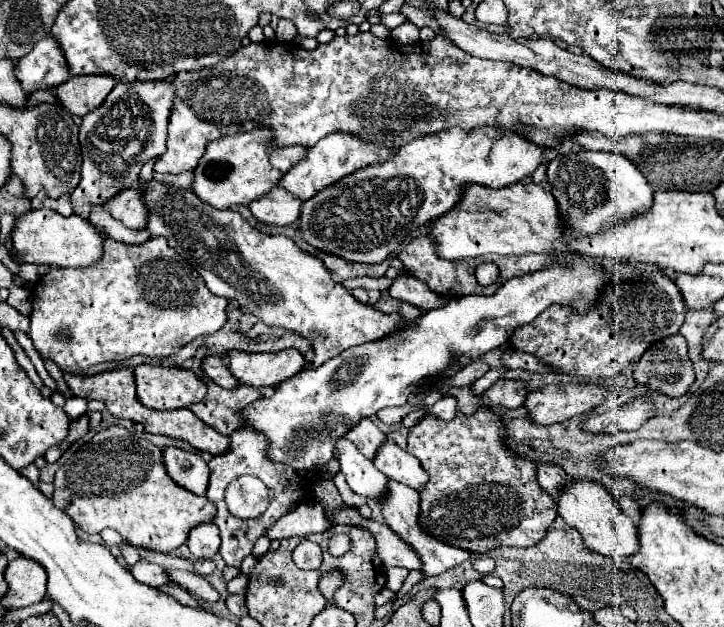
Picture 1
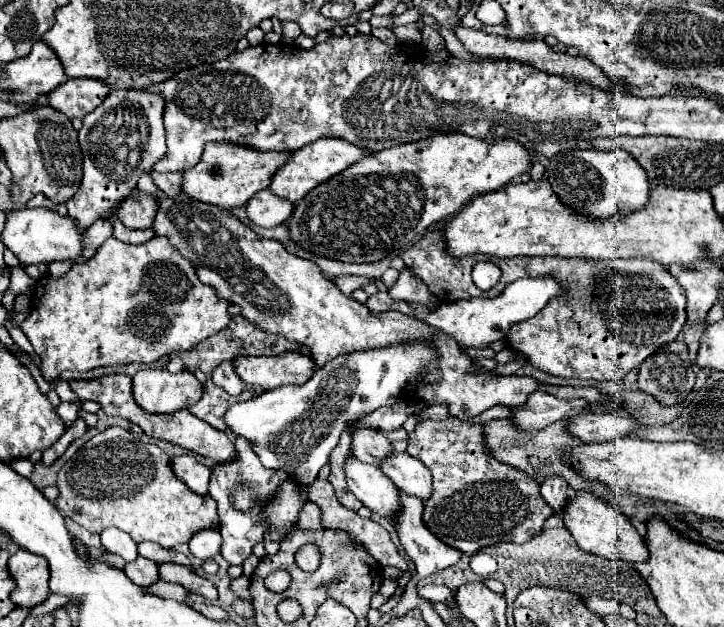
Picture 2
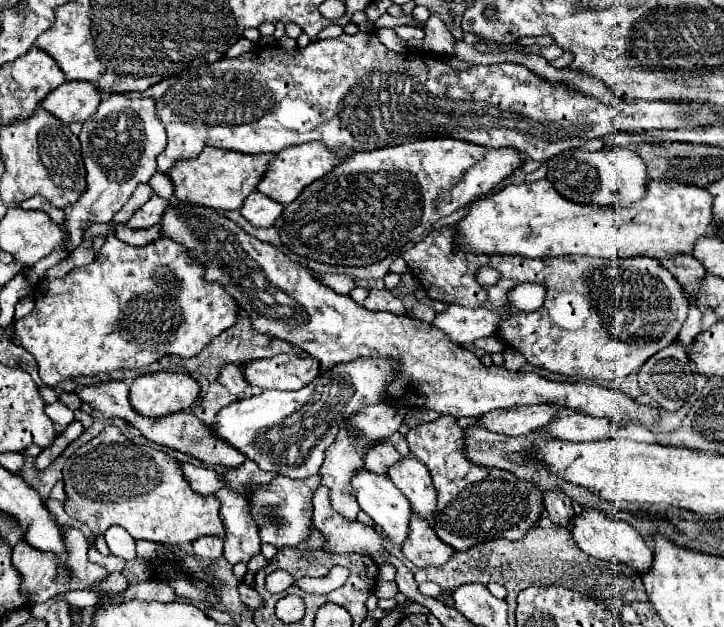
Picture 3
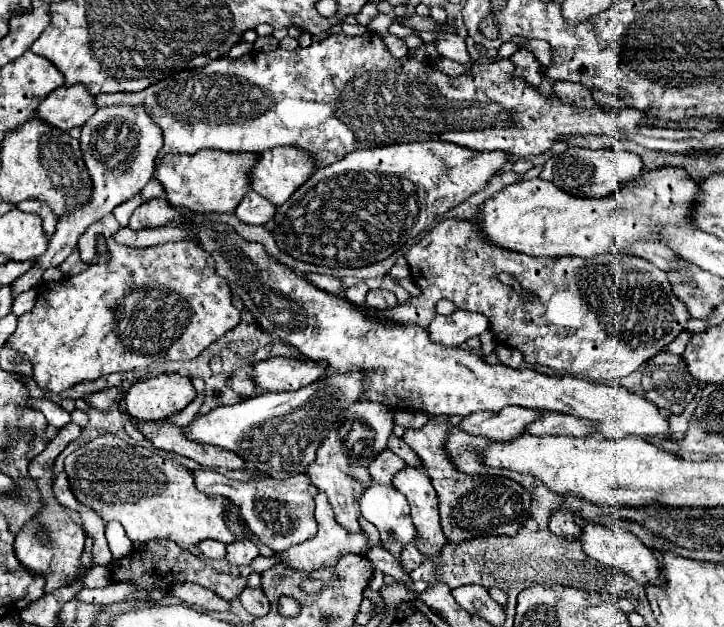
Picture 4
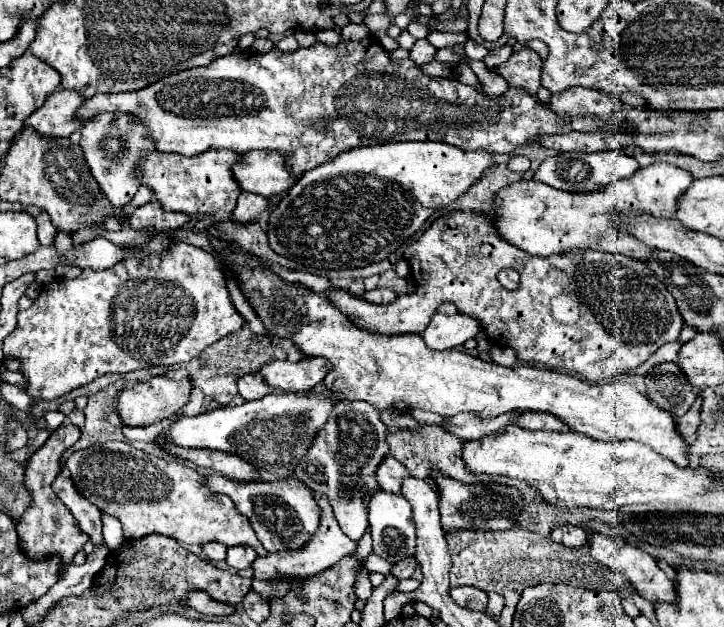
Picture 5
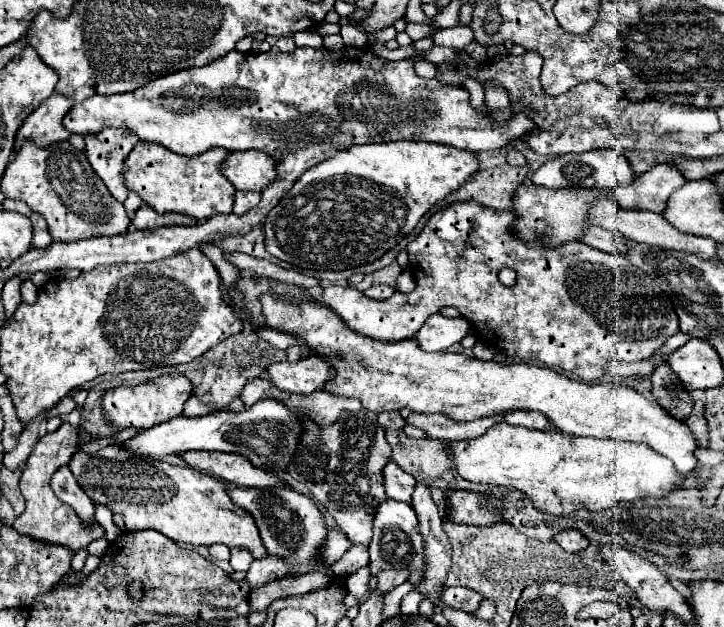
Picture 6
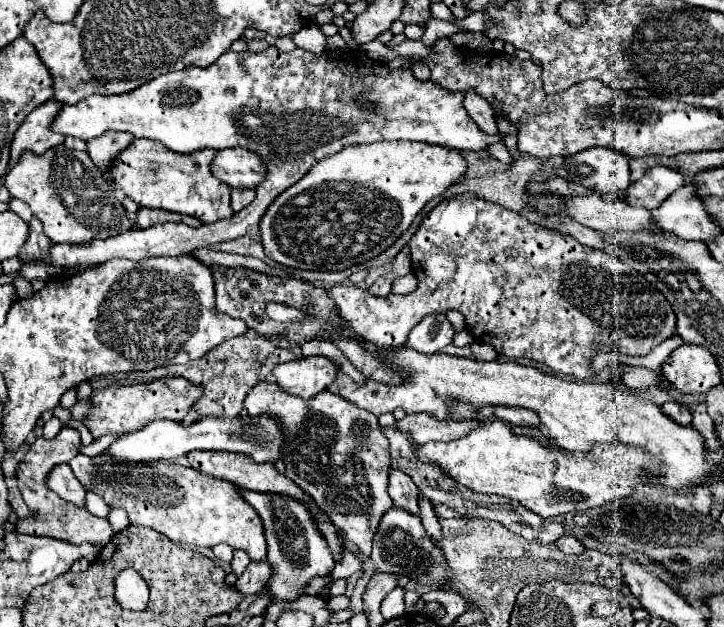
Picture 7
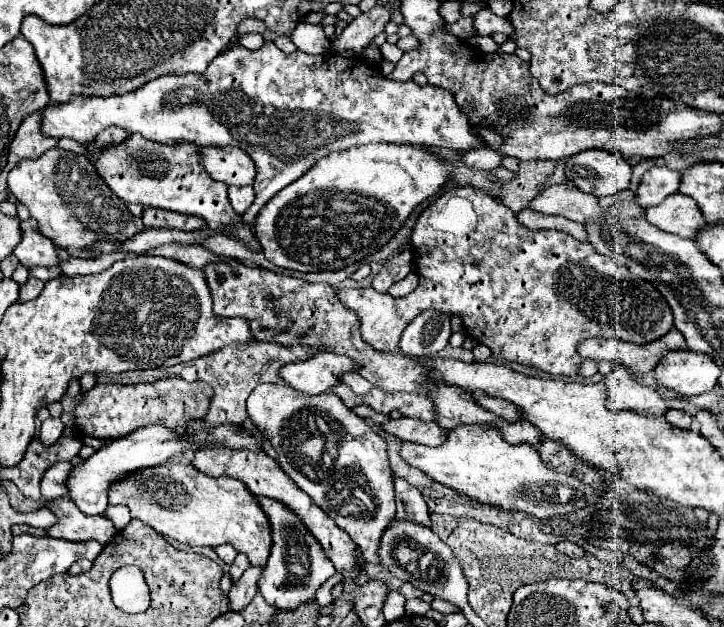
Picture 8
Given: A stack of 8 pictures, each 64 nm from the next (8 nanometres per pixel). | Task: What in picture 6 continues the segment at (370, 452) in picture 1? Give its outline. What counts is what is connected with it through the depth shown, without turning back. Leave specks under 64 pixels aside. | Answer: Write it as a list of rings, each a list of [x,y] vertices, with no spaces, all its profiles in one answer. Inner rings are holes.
[[[392,460],[384,466],[384,488],[386,488],[388,498],[410,504],[410,496],[412,496],[412,488],[414,488],[412,484],[416,484],[414,476],[404,472],[398,464],[392,464]]]

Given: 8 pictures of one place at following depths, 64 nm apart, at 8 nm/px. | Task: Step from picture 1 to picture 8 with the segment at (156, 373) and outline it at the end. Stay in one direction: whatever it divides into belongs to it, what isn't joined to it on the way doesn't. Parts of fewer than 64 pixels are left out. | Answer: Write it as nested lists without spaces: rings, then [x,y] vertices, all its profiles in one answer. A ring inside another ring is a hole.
[[[162,378],[152,384],[96,384],[90,392],[84,394],[84,400],[76,406],[76,428],[94,438],[122,438],[140,424],[162,422],[168,428],[180,428],[192,420],[190,406],[176,404],[176,386],[180,386],[180,378]],[[106,430],[106,432],[104,432]],[[110,430],[110,432],[108,432]],[[92,432],[92,434],[90,434]]]

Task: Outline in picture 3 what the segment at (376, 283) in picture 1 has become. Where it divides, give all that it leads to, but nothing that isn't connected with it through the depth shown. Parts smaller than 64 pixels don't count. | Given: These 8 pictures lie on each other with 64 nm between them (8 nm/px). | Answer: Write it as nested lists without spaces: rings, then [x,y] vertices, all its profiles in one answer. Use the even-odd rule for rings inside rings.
[[[326,274],[326,276],[320,276],[320,280],[338,294],[348,294],[356,286],[356,278],[346,274]]]

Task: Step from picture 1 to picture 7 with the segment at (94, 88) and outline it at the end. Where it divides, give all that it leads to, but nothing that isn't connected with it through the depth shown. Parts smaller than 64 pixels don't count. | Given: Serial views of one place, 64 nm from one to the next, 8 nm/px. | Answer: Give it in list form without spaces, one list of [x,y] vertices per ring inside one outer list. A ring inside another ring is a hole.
[[[48,100],[46,104],[36,108],[28,116],[28,120],[24,120],[24,124],[16,130],[16,136],[14,136],[14,142],[12,142],[10,168],[18,162],[18,158],[24,150],[32,150],[34,154],[42,154],[48,148],[58,146],[58,144],[64,142],[66,136],[60,136],[60,134],[52,132],[52,116],[56,116],[56,112],[60,108],[62,108],[60,102]]]

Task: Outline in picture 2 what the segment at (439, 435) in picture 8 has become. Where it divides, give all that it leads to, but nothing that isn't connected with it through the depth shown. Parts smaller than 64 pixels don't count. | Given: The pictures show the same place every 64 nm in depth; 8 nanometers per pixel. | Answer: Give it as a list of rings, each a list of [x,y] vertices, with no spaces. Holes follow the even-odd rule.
[[[536,390],[532,396],[528,396],[526,404],[516,408],[514,422],[522,430],[542,430],[548,424],[568,416],[568,412],[578,410],[578,408],[588,408],[588,400],[560,400],[546,390]]]

